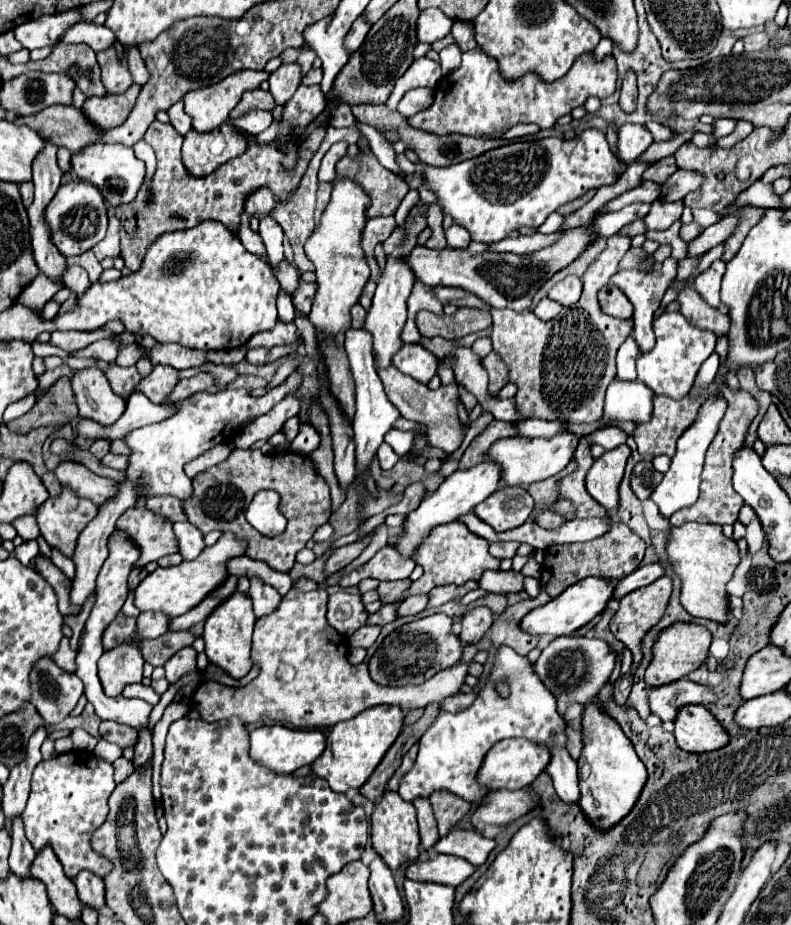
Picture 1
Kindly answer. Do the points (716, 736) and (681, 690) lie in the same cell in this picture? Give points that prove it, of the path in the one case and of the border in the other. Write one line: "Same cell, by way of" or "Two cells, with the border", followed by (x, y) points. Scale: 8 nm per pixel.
Two cells, with the border (674, 722), (677, 721), (678, 713), (681, 712), (683, 708), (686, 708), (688, 705), (703, 705), (704, 707), (709, 708)

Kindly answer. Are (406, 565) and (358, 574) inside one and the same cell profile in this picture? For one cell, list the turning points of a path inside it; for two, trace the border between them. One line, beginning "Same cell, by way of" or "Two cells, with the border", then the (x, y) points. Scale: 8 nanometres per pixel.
Same cell, by way of (367, 570)

